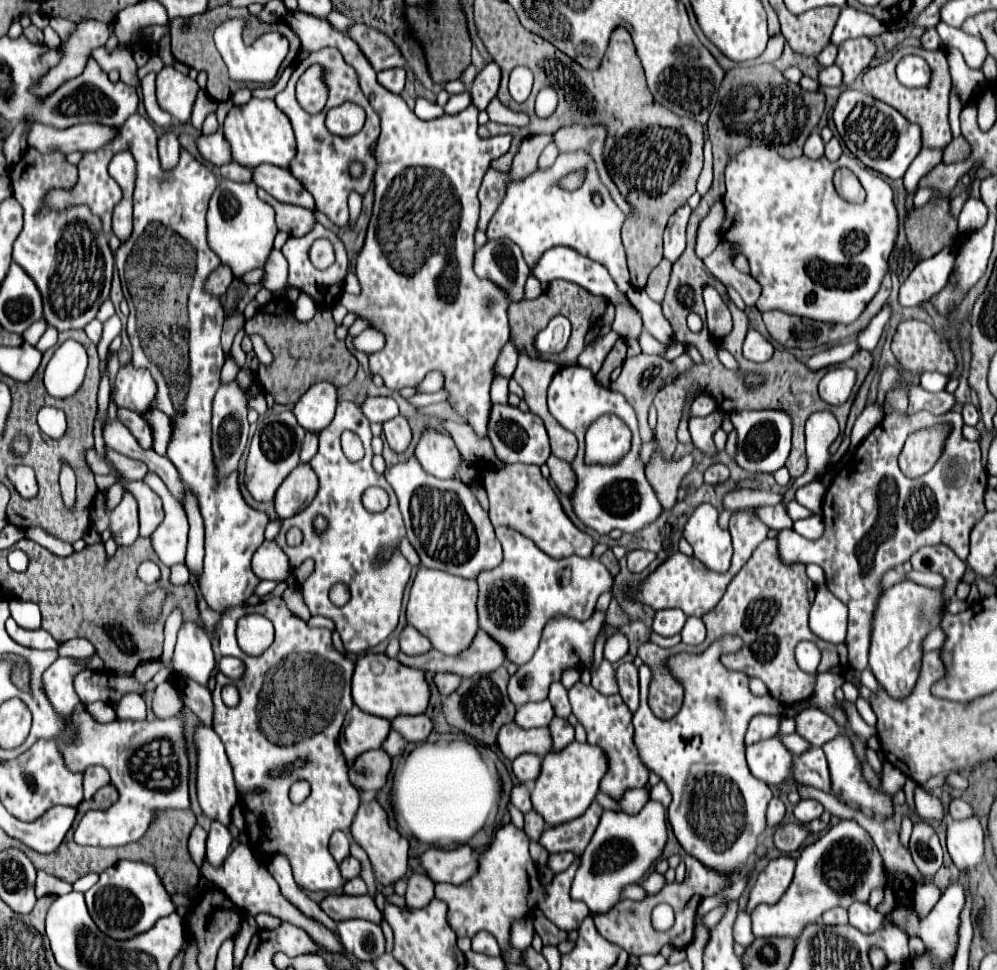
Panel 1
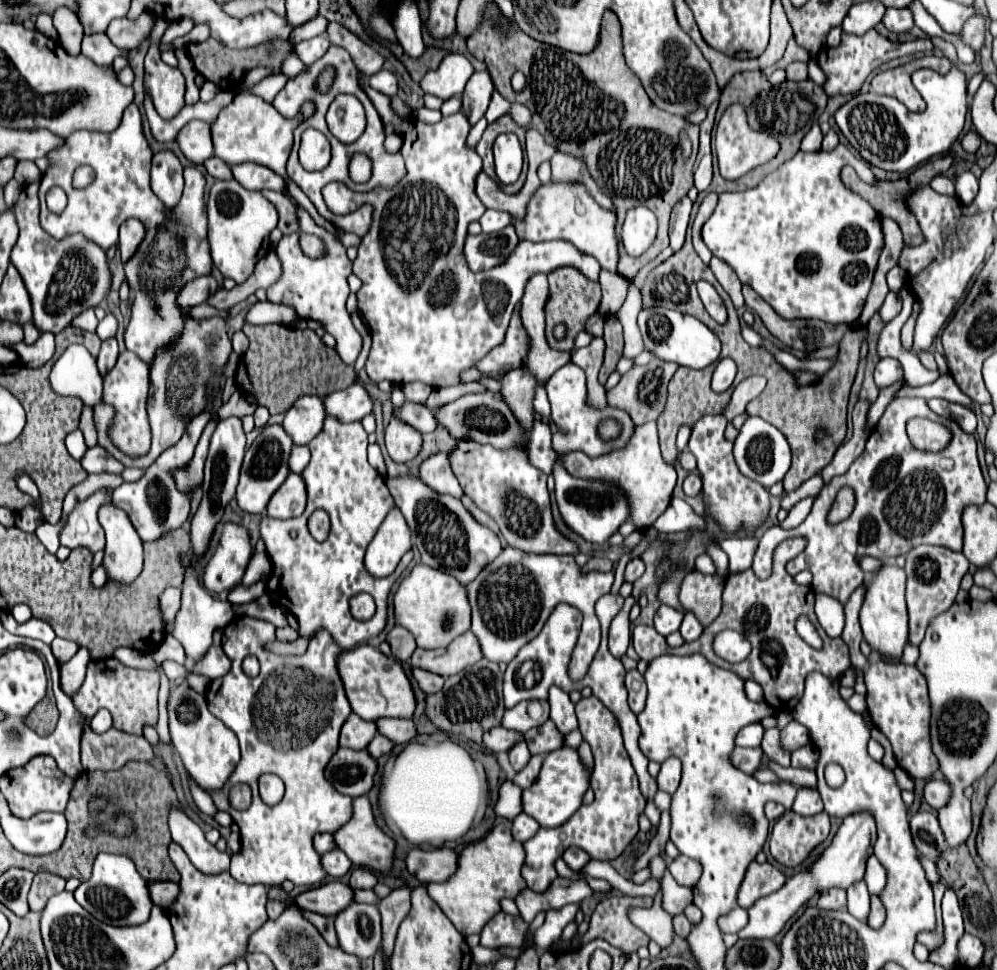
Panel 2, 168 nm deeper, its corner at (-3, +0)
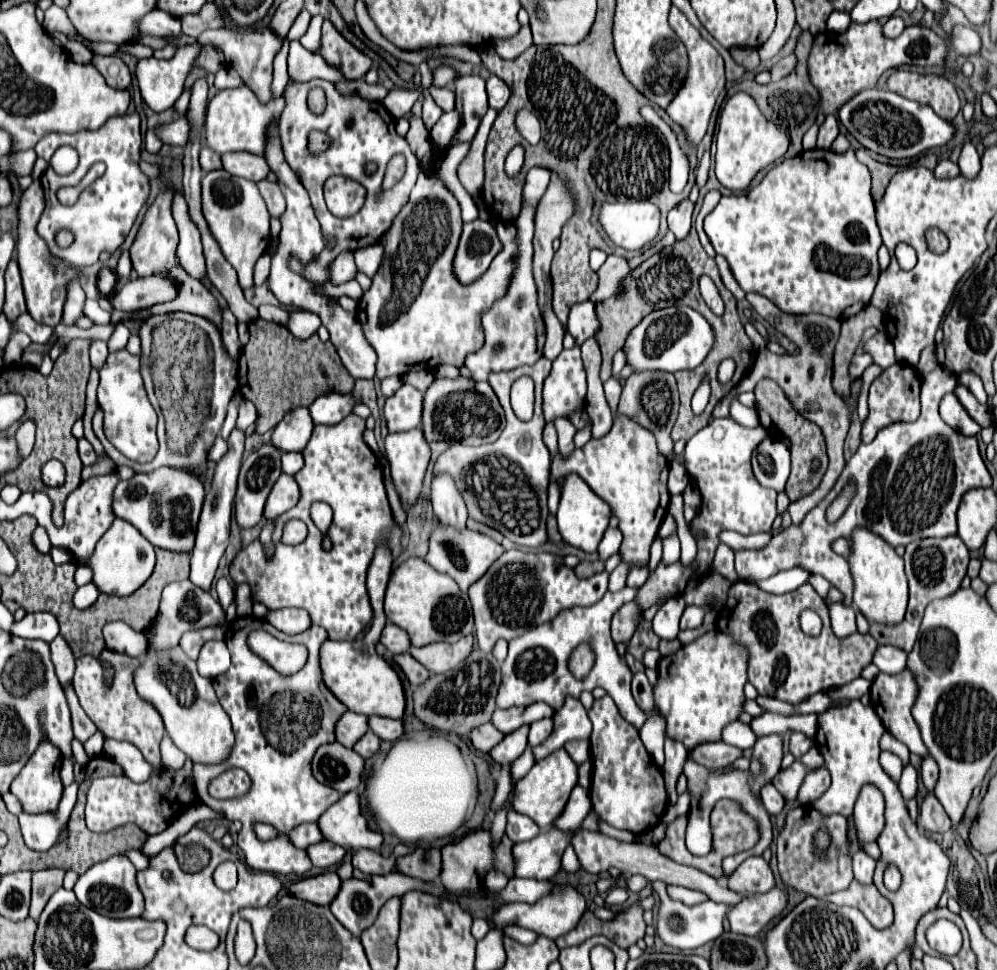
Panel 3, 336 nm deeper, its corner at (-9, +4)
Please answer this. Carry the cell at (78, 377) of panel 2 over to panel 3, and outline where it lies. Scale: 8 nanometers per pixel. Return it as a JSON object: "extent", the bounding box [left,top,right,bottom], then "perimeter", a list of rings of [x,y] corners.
{"extent":[90,340,108,370],"perimeter":[[[94,340],[92,346],[90,346],[90,362],[92,362],[92,368],[100,370],[106,364],[106,358],[108,358],[108,344],[102,342],[102,340]]]}

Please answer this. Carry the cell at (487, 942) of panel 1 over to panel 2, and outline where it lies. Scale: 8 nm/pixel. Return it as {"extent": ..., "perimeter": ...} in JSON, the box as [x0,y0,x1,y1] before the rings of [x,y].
{"extent":[480,912,528,948],"perimeter":[[[498,912],[494,920],[490,920],[480,932],[480,946],[498,948],[498,946],[522,946],[522,940],[528,932],[528,924],[522,916],[510,916],[506,912]]]}

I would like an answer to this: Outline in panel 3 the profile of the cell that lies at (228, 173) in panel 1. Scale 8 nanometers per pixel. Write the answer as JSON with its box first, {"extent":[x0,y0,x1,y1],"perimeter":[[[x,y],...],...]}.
{"extent":[200,146,222,172],"perimeter":[[[204,146],[202,152],[200,152],[200,166],[202,166],[202,170],[206,170],[206,172],[220,170],[220,168],[222,168],[222,158],[220,158],[220,154],[216,154],[216,152],[212,152],[208,146]]]}

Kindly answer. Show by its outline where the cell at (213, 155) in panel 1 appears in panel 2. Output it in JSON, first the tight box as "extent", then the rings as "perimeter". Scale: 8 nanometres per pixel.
{"extent":[176,120,214,164],"perimeter":[[[202,120],[188,122],[178,132],[176,142],[180,146],[180,152],[192,164],[202,164],[214,152],[214,148],[212,148],[212,136],[210,136],[210,124],[208,122],[202,122]]]}

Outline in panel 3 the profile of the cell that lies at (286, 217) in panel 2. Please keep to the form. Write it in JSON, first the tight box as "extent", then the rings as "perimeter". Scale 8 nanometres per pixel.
{"extent":[258,178,286,218],"perimeter":[[[268,178],[268,180],[260,180],[260,182],[258,182],[258,188],[260,188],[262,198],[266,200],[266,206],[268,206],[270,216],[280,218],[280,216],[284,214],[286,202],[284,202],[284,194],[282,194],[278,182],[274,182],[272,178]]]}

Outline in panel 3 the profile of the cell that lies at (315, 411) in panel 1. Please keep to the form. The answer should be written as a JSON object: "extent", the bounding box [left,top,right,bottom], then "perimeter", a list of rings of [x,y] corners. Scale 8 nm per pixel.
{"extent":[272,406,314,452],"perimeter":[[[306,406],[290,410],[282,422],[274,428],[272,442],[282,452],[302,452],[312,436],[314,422],[310,416],[310,410]]]}

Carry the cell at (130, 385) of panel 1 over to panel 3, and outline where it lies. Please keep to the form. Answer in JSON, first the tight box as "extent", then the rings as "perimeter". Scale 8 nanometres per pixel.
{"extent":[98,348,158,462],"perimeter":[[[126,348],[108,356],[108,362],[100,370],[98,404],[104,410],[104,434],[106,438],[130,460],[150,462],[158,452],[156,440],[156,412],[148,402],[144,382],[140,376],[140,356],[130,354]]]}

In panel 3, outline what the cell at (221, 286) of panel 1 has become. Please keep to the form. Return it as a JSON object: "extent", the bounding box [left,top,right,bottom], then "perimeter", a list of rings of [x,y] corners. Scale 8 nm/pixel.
{"extent":[110,276,180,310],"perimeter":[[[146,276],[126,282],[124,288],[110,298],[110,302],[114,310],[142,310],[174,300],[178,290],[180,282],[172,276]]]}

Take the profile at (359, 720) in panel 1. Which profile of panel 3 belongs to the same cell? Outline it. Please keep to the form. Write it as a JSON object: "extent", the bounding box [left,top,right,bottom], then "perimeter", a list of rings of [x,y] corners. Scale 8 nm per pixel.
{"extent":[336,712,368,748],"perimeter":[[[346,712],[338,724],[336,724],[336,740],[348,748],[352,748],[360,736],[368,732],[368,716],[356,714],[356,712]]]}

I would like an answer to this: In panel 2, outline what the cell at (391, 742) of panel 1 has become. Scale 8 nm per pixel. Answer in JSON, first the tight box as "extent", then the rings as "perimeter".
{"extent":[366,736,392,760],"perimeter":[[[374,736],[374,740],[366,746],[366,752],[370,752],[370,756],[374,758],[374,760],[378,760],[382,754],[388,754],[390,750],[392,750],[392,742],[388,740],[388,738],[384,738],[384,736]]]}

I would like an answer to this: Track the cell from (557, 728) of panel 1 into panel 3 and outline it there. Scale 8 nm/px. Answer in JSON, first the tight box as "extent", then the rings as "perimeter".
{"extent":[528,718,554,746],"perimeter":[[[544,718],[544,720],[538,720],[534,724],[530,724],[530,736],[528,736],[528,744],[530,746],[536,746],[536,744],[542,744],[550,734],[552,734],[552,728],[554,728],[554,722],[552,718]]]}

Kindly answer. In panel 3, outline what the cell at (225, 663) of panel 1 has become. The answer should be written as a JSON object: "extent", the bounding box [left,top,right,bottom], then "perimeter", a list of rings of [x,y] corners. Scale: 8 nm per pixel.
{"extent":[198,640,230,678],"perimeter":[[[210,640],[198,656],[198,672],[204,678],[216,678],[230,668],[230,652],[224,640]]]}

